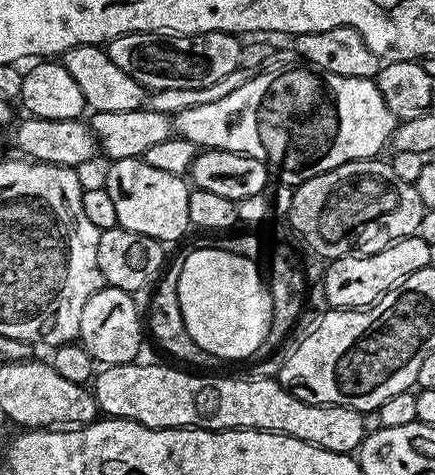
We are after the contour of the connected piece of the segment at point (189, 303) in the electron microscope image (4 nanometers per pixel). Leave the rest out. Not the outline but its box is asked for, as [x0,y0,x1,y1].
[176,246,272,360]

